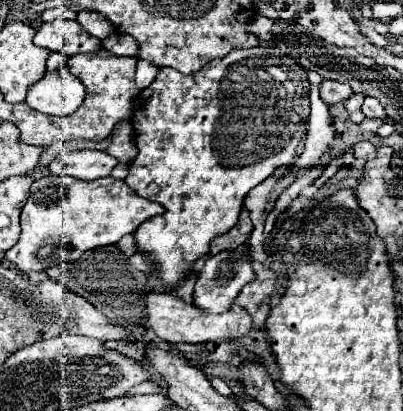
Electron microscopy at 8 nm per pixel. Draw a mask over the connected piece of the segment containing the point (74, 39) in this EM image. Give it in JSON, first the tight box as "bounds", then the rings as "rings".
{"bounds":[33,17,101,57],"rings":[[[61,17],[53,23],[43,23],[33,43],[49,51],[59,51],[65,57],[79,53],[97,53],[101,47],[101,39],[89,35],[77,21],[67,21]]]}

